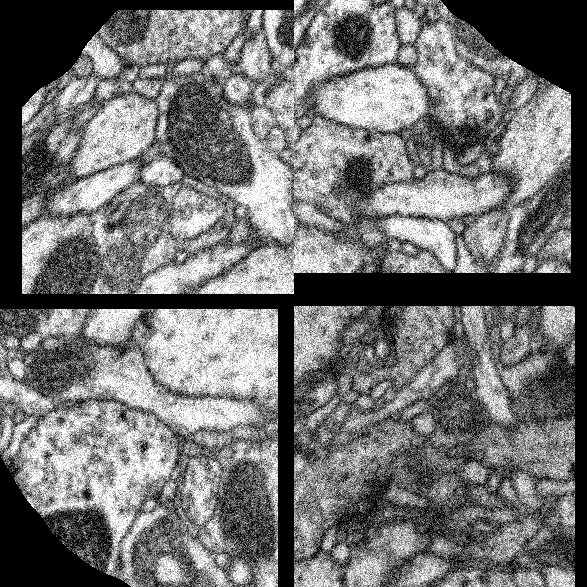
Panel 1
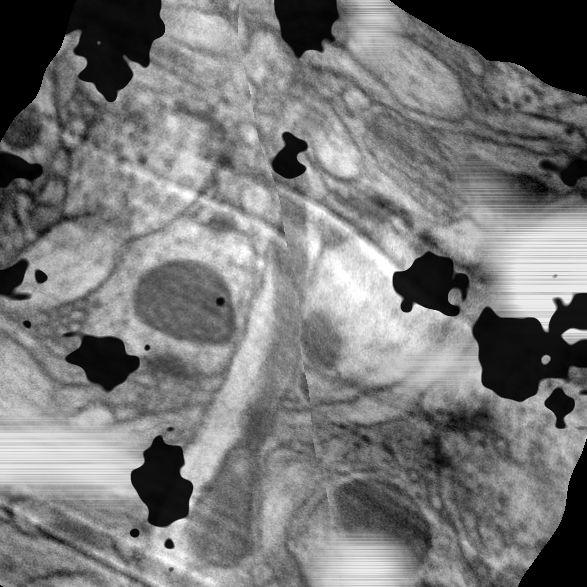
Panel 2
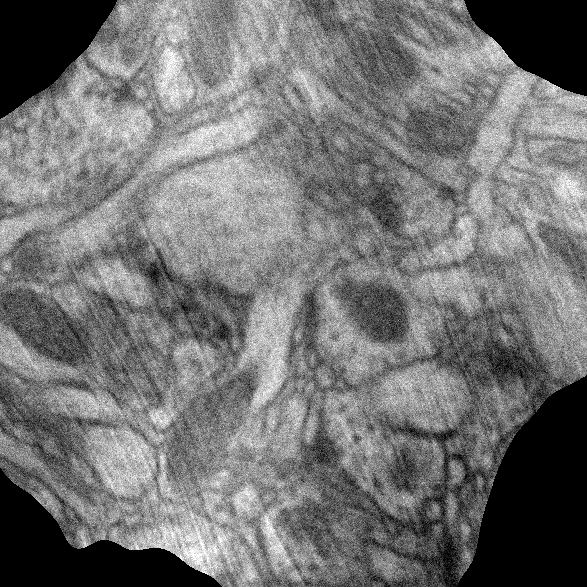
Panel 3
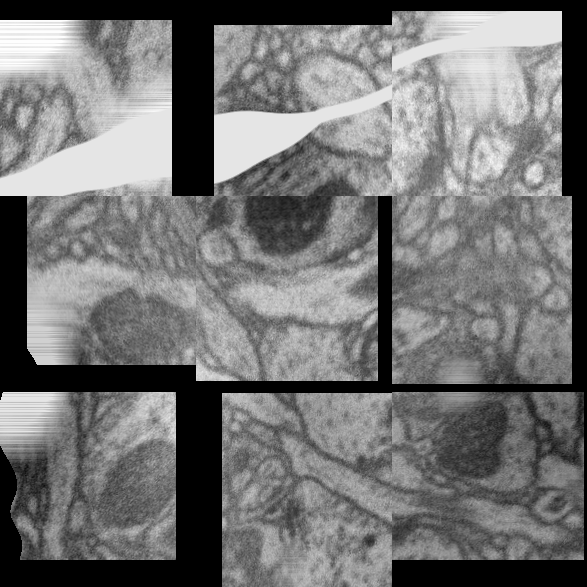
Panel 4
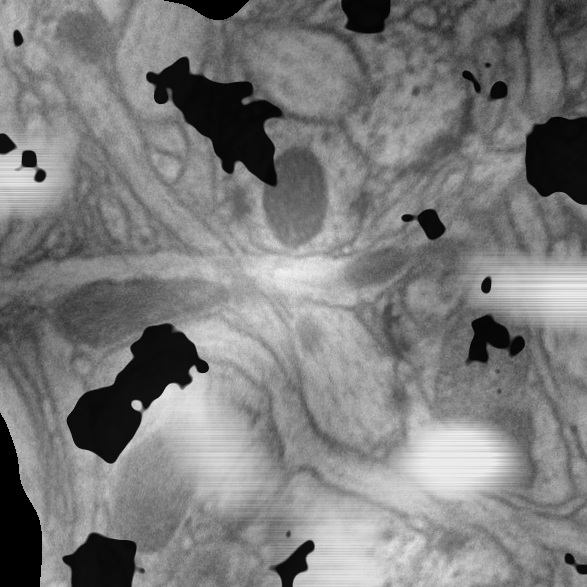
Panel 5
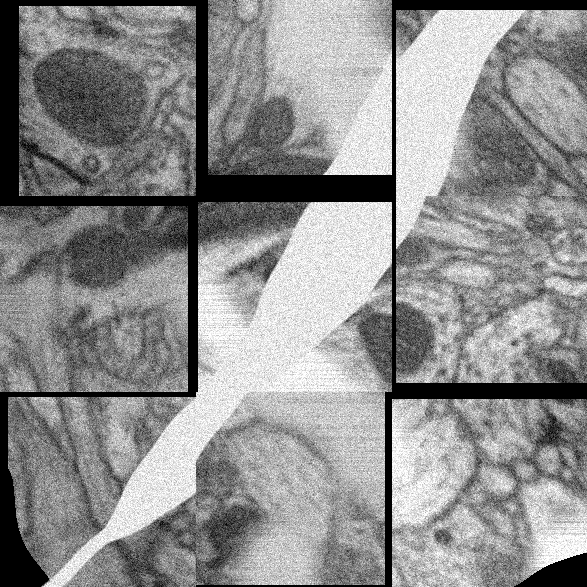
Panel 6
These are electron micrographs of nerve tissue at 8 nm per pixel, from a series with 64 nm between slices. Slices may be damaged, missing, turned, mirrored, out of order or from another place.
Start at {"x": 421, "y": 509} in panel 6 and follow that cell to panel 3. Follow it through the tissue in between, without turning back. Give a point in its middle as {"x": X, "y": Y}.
{"x": 430, "y": 396}

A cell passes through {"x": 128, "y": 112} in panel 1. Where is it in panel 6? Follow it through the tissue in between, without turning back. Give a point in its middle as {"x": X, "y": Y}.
{"x": 557, "y": 106}

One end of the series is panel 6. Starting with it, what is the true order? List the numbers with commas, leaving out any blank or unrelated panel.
6, 2, 5, 4, 3, 1

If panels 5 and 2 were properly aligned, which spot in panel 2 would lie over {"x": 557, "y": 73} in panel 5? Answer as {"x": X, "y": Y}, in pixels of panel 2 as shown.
{"x": 183, "y": 13}

